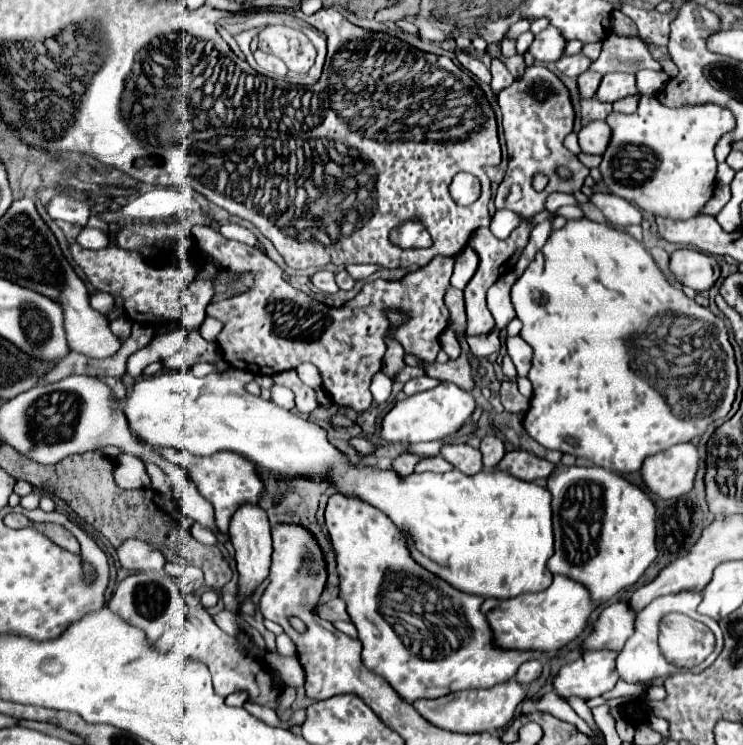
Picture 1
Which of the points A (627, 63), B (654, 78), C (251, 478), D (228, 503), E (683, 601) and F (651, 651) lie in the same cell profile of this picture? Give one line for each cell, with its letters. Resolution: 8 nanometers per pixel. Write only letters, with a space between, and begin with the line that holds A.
A
B
C D
E F

